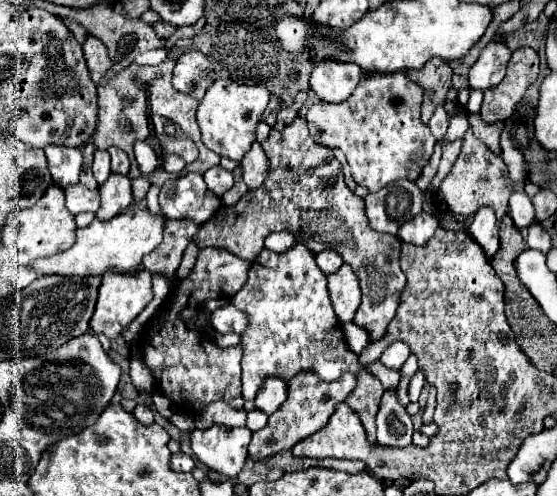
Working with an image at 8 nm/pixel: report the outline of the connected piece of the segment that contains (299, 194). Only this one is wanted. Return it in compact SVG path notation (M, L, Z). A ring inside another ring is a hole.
M296 117L284 131L272 129L262 147L270 163L264 185L246 191L236 205L222 207L198 229L194 243L200 249L228 249L236 257L252 263L266 249L264 239L270 233L290 231L298 241L314 251L314 255L320 251L336 251L358 275L362 287L362 303L356 311L354 323L368 327L372 341L380 339L396 313L400 293L406 285L398 263L400 239L370 229L364 199L354 195L344 183L342 165L332 151L322 143L312 143L304 117Z

